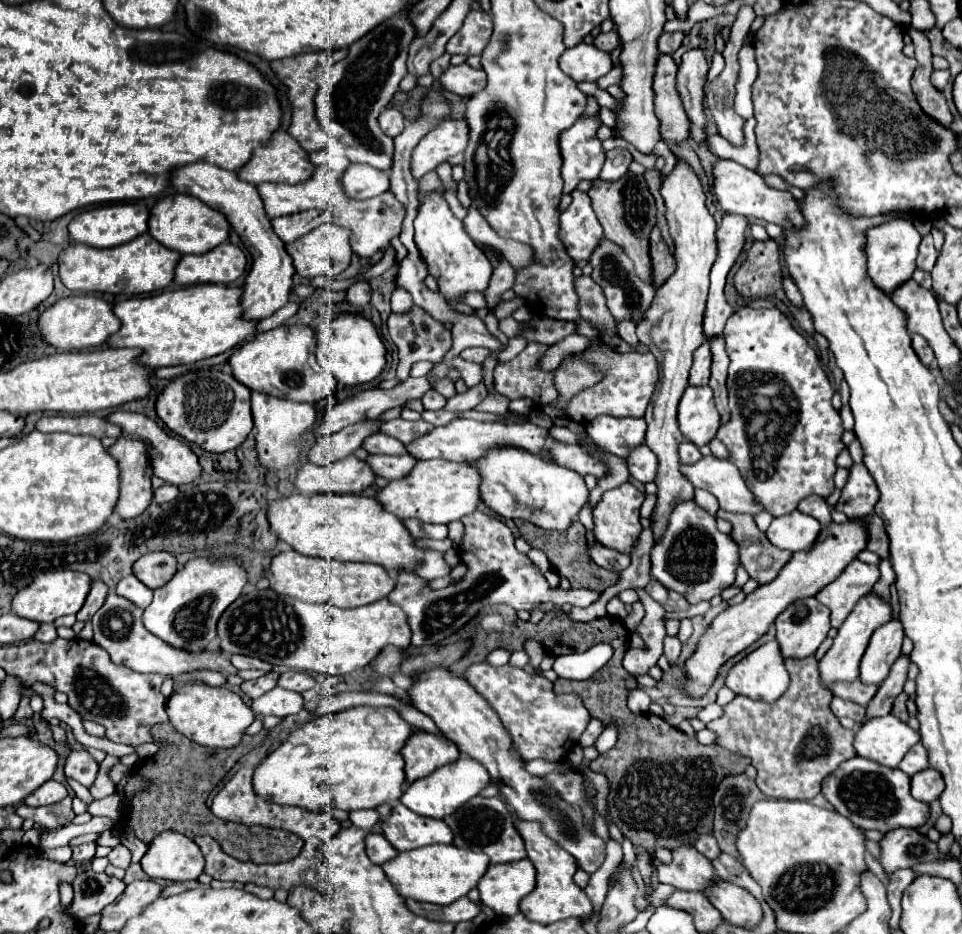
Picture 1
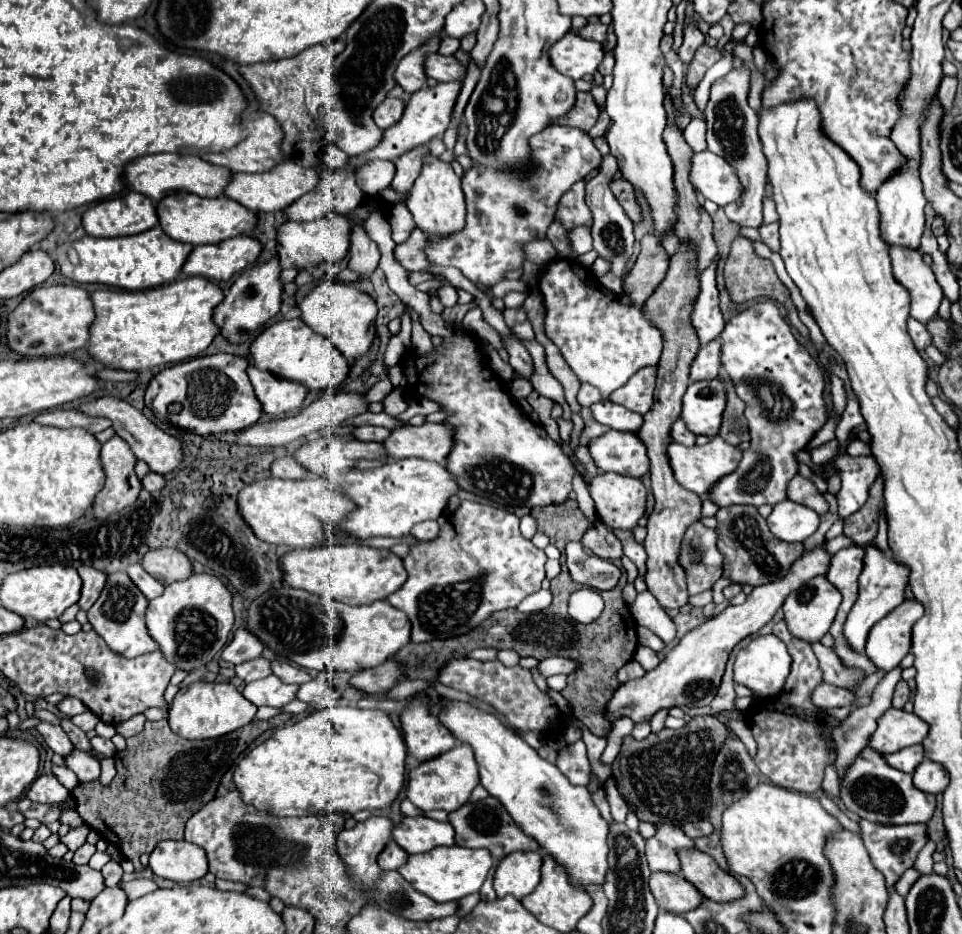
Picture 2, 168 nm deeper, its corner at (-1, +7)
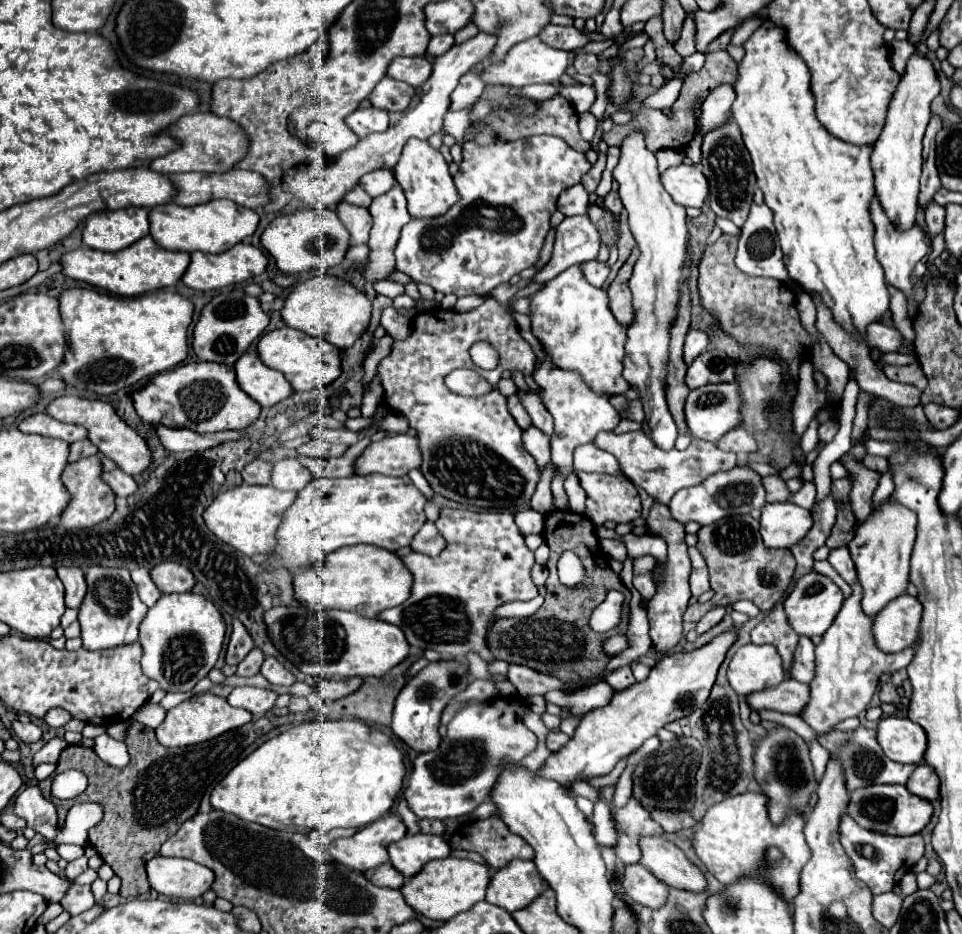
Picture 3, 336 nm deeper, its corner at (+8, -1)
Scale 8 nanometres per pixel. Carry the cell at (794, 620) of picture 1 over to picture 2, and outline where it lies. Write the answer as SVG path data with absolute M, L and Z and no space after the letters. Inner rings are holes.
M815 577L807 581L801 589L793 591L783 603L783 613L785 613L785 623L789 633L793 633L793 637L807 643L821 641L821 637L829 631L835 619L839 603L841 603L841 593L827 581L827 577Z

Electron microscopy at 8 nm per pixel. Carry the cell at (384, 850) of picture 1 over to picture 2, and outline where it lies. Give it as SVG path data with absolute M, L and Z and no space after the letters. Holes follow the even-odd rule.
M389 841L389 847L385 847L381 853L379 853L379 867L385 869L385 871L391 871L391 869L399 869L407 859L407 853L395 843L395 841Z

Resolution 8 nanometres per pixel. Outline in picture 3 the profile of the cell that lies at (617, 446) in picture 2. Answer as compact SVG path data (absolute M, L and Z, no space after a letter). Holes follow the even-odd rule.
M592 443L578 445L574 449L574 467L576 471L588 471L588 473L620 473L618 461L612 453L598 449Z

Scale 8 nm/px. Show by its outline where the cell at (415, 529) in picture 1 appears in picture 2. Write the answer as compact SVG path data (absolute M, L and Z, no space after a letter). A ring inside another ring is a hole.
M425 521L421 525L415 525L413 527L413 537L417 537L419 541L429 541L429 539L435 539L439 533L439 523L437 521Z

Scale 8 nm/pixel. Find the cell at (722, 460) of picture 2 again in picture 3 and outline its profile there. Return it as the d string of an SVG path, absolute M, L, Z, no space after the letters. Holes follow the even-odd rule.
M604 431L604 433L598 433L598 437L594 437L592 443L598 445L600 449L612 453L618 459L620 469L626 473L626 477L634 485L642 487L654 501L664 503L664 505L670 503L670 499L674 497L676 491L698 485L706 477L718 473L718 471L728 471L736 465L734 453L724 453L716 447L716 443L710 443L710 441L692 439L688 449L684 449L684 451L676 451L676 449L662 451L642 431L632 431L632 433L622 433L622 435Z

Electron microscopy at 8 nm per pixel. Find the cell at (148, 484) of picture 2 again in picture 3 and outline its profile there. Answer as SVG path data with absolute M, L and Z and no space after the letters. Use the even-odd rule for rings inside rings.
M114 469L114 471L110 471L110 473L104 473L102 475L102 479L114 489L114 493L118 495L118 497L128 497L128 495L132 495L134 491L136 491L136 481L134 481L134 477L132 475L126 475L124 471L120 471L120 469Z

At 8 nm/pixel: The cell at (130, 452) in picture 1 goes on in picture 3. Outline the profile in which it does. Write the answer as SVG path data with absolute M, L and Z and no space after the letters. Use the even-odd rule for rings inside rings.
M86 457L76 463L68 463L62 473L62 483L66 485L66 491L70 493L70 503L64 509L64 515L60 515L60 525L64 529L86 529L92 527L114 513L114 491L100 479L102 467L98 457Z

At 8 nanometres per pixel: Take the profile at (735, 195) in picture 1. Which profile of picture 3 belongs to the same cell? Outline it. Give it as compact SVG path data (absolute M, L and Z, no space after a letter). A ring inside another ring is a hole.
M676 165L660 173L664 189L670 193L674 203L682 207L702 207L708 197L708 181L700 167ZM688 167L688 169L686 169Z

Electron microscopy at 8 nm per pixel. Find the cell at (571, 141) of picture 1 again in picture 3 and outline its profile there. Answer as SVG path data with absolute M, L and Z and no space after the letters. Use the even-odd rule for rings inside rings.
M536 135L518 141L496 141L492 145L476 145L468 141L462 145L464 159L458 173L454 175L454 185L458 189L460 201L448 209L448 213L430 219L410 219L402 229L402 237L396 245L396 269L406 273L416 283L426 283L434 291L464 295L488 295L500 283L508 283L512 275L534 267L544 237L550 229L550 215L556 211L558 195L580 183L582 175L592 167L584 153L574 151L560 137ZM486 209L486 215L480 213Z

